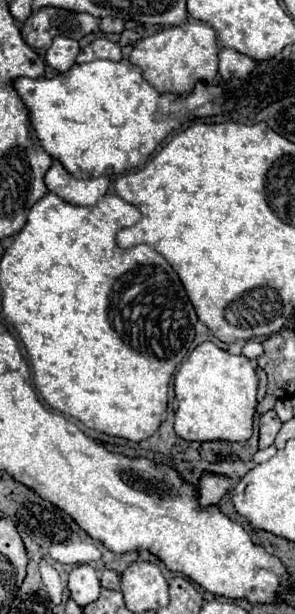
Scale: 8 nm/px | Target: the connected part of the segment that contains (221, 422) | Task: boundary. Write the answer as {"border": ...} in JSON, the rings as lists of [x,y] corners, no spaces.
{"border":[[[206,341],[182,363],[174,379],[178,401],[174,431],[186,441],[248,441],[258,404],[256,363],[244,355],[232,355]]]}

